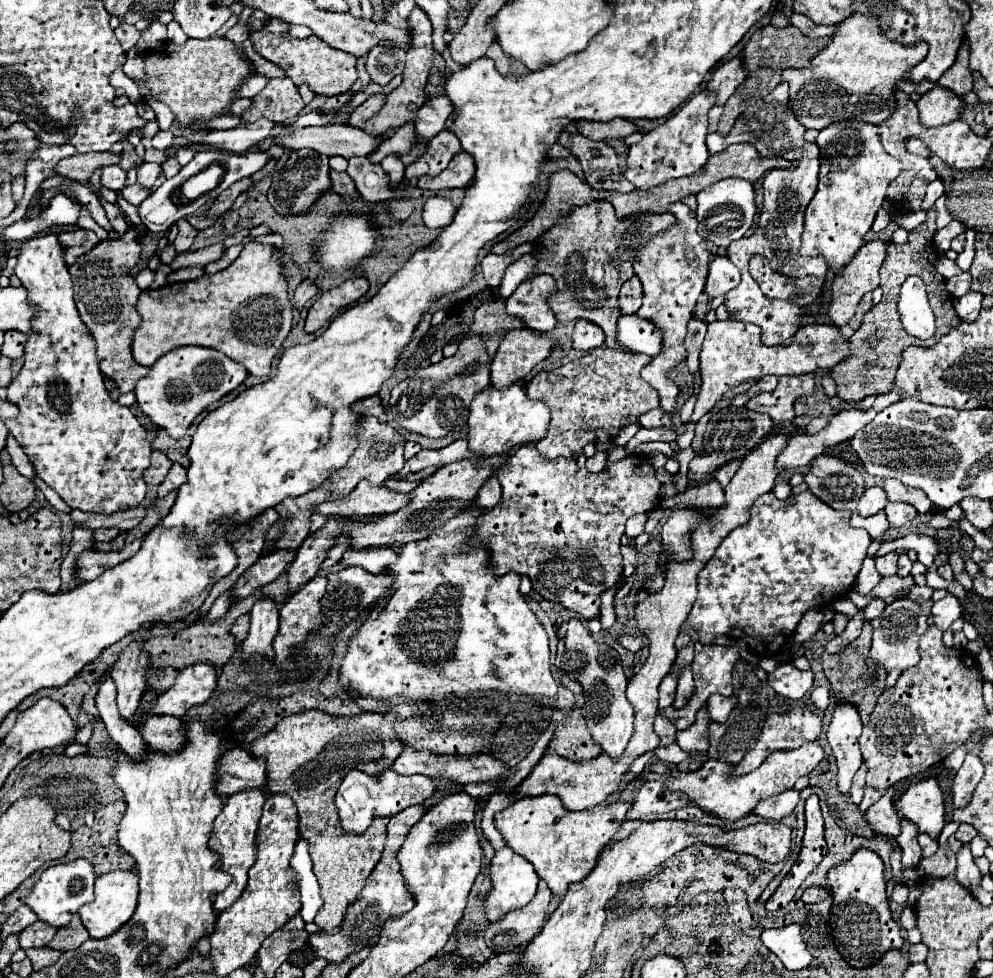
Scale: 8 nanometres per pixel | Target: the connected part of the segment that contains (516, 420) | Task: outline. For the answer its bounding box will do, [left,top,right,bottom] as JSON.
[469,384,549,458]

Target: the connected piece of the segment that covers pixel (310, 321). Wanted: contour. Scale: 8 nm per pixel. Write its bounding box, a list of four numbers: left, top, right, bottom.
[305,278,369,332]

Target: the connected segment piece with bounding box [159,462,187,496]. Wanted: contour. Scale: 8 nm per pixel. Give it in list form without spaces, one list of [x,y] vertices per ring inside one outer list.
[[[173,464],[169,474],[165,476],[165,480],[159,484],[159,496],[165,496],[169,494],[169,490],[177,490],[183,482],[187,480],[187,470],[181,466],[181,464]]]

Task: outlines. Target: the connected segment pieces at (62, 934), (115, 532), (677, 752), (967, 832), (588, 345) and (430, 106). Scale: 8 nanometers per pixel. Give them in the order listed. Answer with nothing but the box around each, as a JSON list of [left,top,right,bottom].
[[47,914,89,952],[93,528,122,542],[653,742,691,764],[955,824,977,842],[573,320,605,350],[415,96,449,140]]

